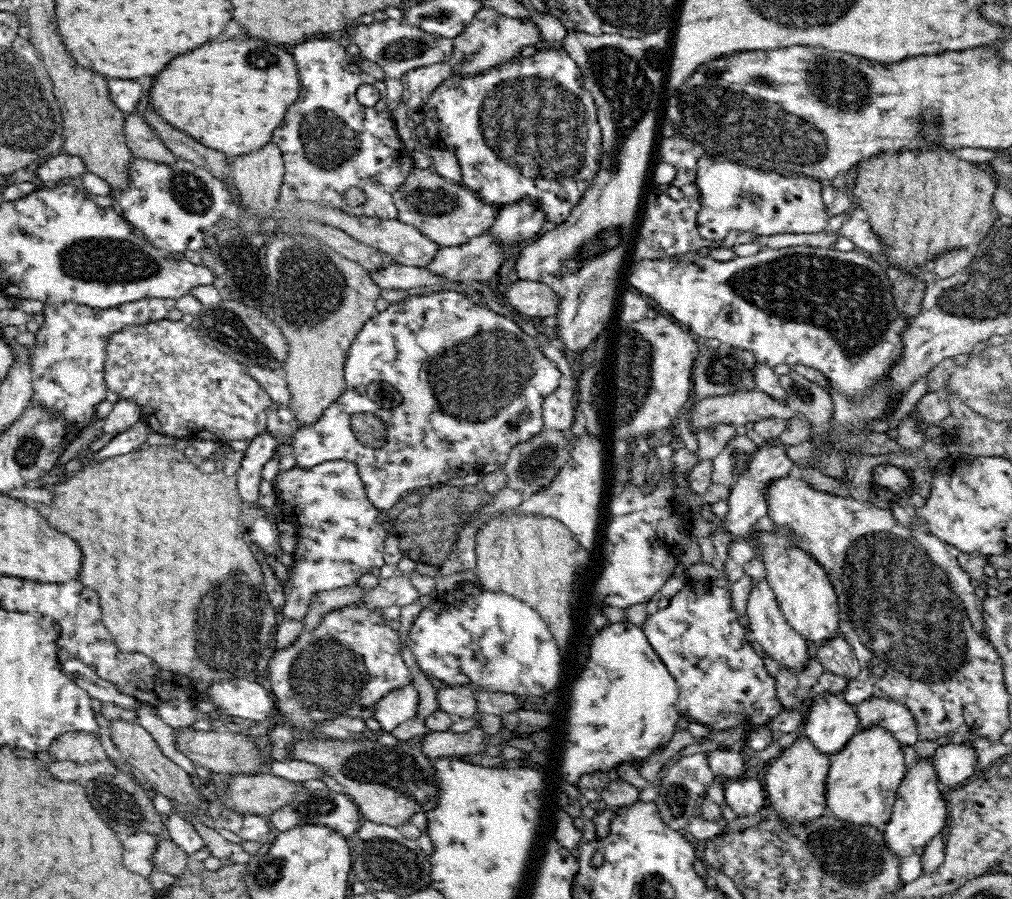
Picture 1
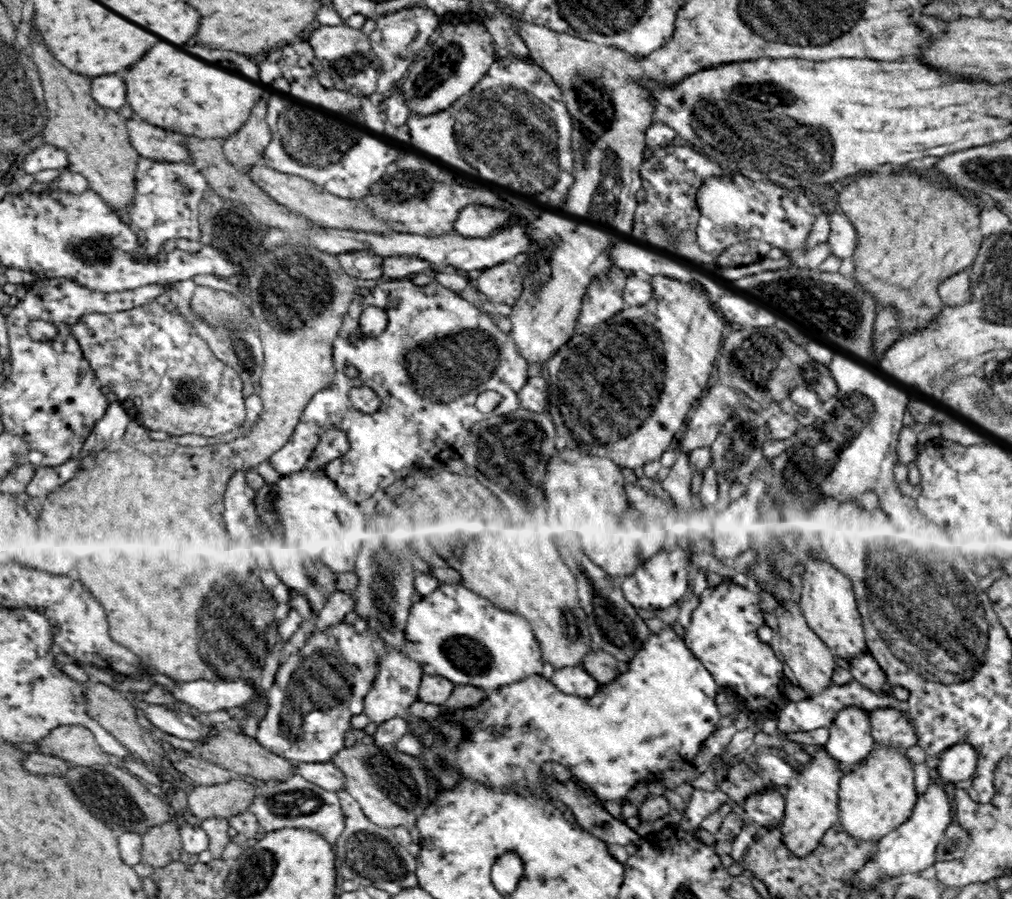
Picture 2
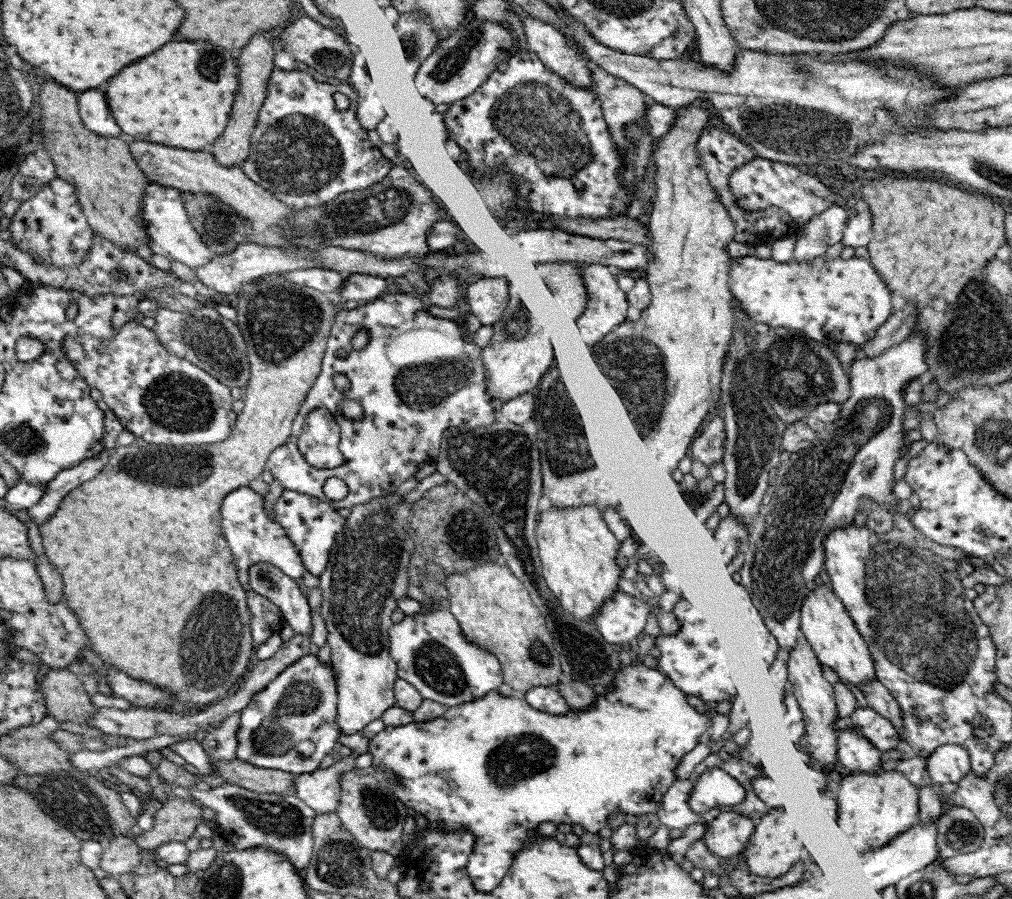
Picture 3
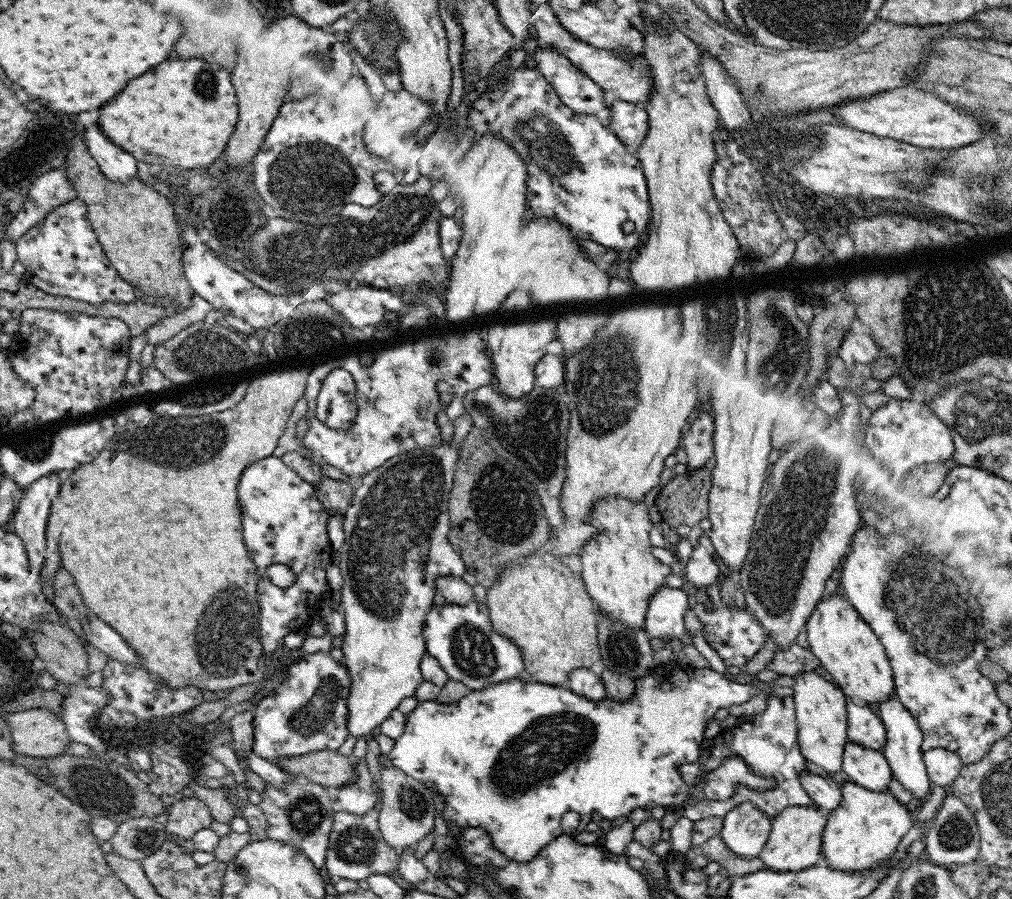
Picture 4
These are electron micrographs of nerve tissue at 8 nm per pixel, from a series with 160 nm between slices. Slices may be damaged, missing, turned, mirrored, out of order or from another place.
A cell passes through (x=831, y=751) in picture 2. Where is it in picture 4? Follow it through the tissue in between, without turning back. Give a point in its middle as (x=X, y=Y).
(x=865, y=767)

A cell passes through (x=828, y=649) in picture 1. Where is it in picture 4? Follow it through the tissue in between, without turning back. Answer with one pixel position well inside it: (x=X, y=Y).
(x=903, y=750)

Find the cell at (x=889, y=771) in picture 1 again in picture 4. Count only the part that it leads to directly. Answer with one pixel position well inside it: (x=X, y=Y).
(x=862, y=832)

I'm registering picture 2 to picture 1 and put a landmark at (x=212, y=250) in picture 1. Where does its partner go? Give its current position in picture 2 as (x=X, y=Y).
(x=204, y=239)

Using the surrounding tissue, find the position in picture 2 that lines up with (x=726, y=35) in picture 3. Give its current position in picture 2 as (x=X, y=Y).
(x=706, y=46)

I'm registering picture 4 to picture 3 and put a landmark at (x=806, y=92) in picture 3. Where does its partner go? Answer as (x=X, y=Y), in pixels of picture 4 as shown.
(x=798, y=99)

